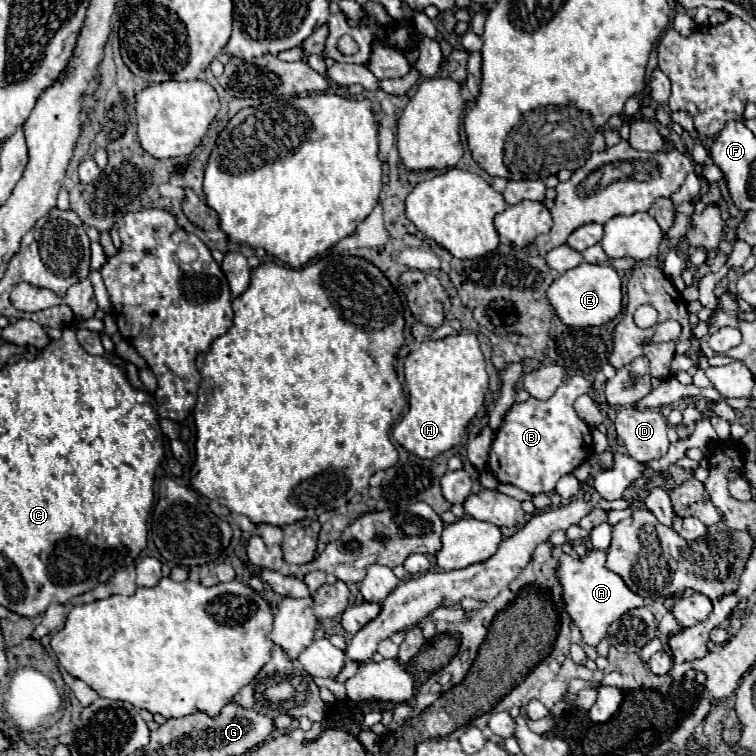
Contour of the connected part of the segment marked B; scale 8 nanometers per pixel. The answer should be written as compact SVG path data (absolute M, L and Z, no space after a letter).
M574 375L574 377L568 377L548 401L538 401L530 397L526 403L514 403L512 409L506 413L502 427L496 431L496 439L492 443L492 451L488 459L488 469L496 475L496 479L500 483L516 485L532 495L552 493L556 487L556 481L562 475L568 475L578 465L582 465L592 453L592 433L590 433L590 427L576 415L574 401L588 391L590 391L590 383L582 375Z

